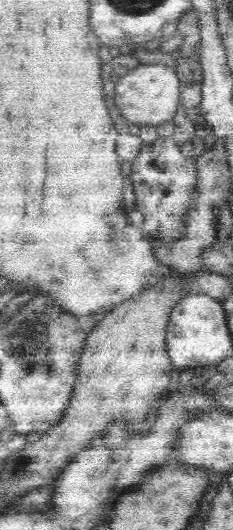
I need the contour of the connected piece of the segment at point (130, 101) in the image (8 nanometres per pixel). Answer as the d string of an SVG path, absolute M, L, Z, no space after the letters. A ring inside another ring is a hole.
M140 62L136 67L120 77L113 87L115 105L121 110L122 115L127 117L131 125L154 125L164 124L175 118L176 111L181 105L182 92L180 79L172 67L164 63L143 64Z

